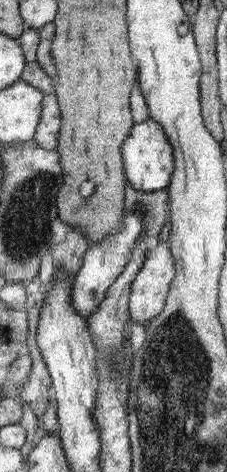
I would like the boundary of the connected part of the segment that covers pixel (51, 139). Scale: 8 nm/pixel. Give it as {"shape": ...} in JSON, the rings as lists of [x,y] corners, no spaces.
{"shape":[[[54,92],[45,94],[44,108],[38,123],[33,141],[42,148],[54,151],[57,148],[57,138],[61,129],[61,111]]]}

